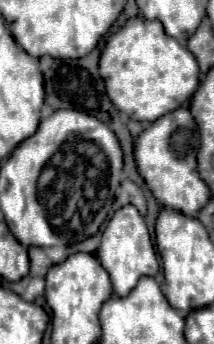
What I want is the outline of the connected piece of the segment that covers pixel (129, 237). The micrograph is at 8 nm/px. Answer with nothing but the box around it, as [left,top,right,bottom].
[96,204,160,296]

